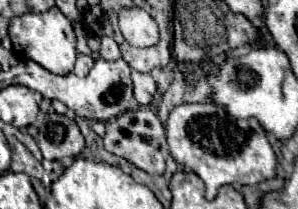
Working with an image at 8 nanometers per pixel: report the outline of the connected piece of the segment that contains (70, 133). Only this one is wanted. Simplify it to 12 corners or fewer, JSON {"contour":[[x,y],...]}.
{"contour":[[49,110],[35,136],[45,160],[79,156],[75,120]]}

